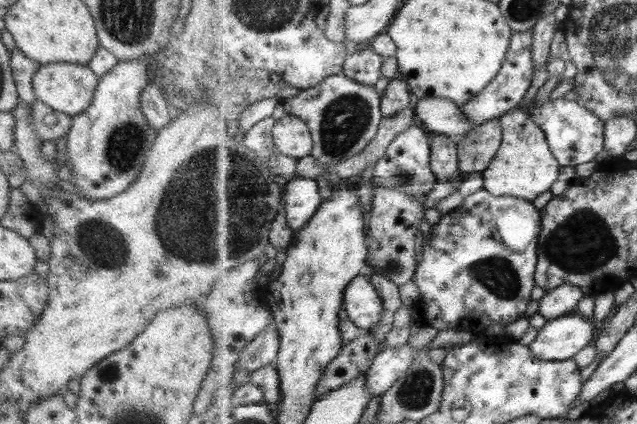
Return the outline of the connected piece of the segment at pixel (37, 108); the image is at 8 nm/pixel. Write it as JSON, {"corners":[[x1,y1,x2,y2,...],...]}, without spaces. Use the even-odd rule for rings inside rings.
{"corners":[[39,99,31,104,31,121,35,125,37,137,43,142,57,141,67,135,74,118,72,115,51,109]]}

